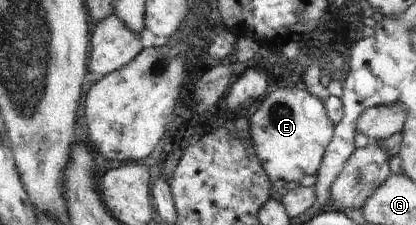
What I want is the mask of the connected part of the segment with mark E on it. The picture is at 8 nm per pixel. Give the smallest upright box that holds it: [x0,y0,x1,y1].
[249,85,335,189]

